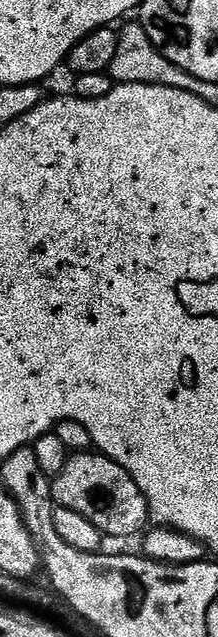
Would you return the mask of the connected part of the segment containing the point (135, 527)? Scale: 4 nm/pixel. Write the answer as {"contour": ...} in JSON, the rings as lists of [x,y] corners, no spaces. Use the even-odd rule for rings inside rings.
{"contour":[[[100,452],[70,453],[67,468],[53,479],[53,500],[58,506],[87,516],[87,520],[91,520],[106,539],[133,538],[151,522],[149,505],[143,492],[139,492],[139,484],[131,480],[120,464]]]}

